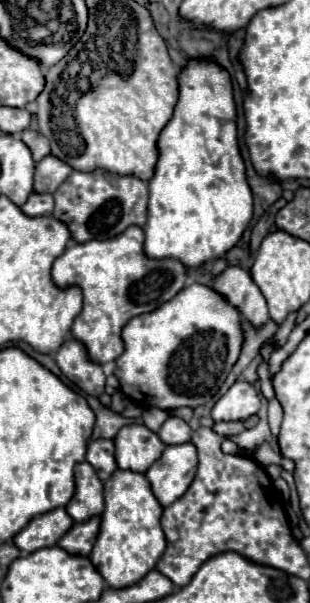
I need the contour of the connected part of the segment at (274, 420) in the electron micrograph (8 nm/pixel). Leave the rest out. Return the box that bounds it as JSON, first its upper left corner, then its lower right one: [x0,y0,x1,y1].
[269,397,283,437]

